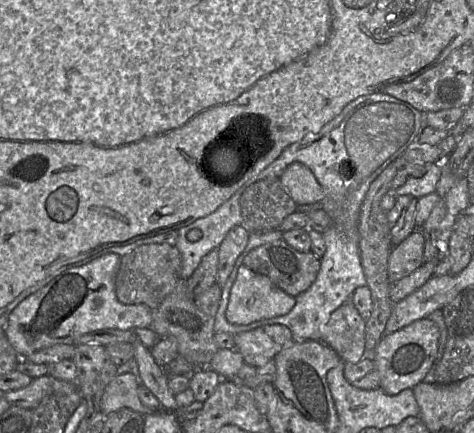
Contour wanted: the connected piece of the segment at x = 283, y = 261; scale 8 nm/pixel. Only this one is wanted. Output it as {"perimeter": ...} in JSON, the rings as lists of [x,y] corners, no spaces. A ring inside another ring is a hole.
{"perimeter":[[[282,238],[254,248],[247,254],[243,264],[252,271],[267,276],[278,288],[287,294],[297,297],[315,281],[321,262],[311,251],[300,252]]]}

